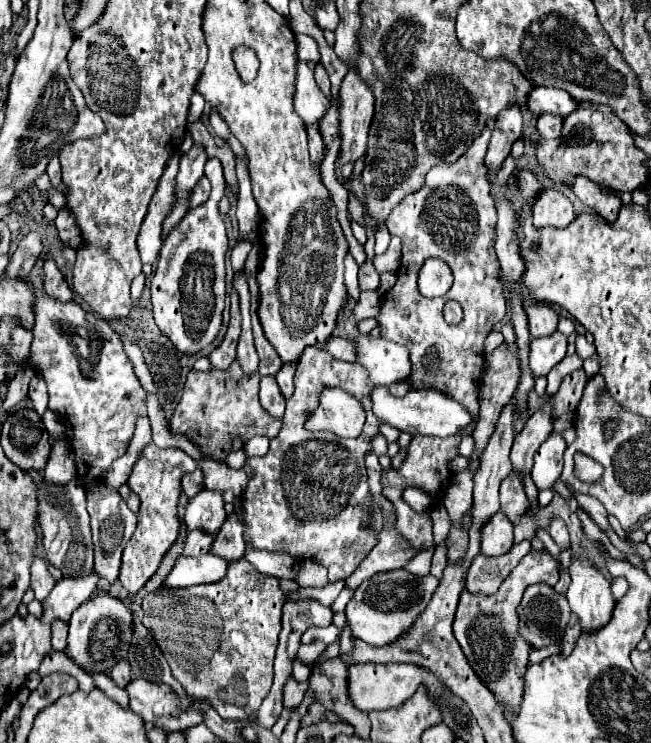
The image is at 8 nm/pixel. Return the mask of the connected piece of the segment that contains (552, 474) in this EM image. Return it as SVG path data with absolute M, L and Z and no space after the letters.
M551 433L547 437L547 441L535 453L535 465L531 471L531 479L539 491L551 489L555 485L555 481L559 479L559 475L563 471L565 447L567 445L565 445L561 433Z

